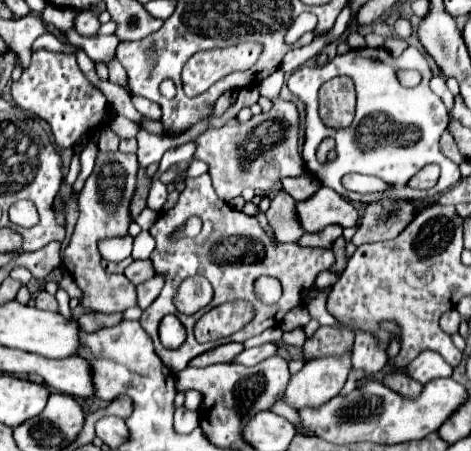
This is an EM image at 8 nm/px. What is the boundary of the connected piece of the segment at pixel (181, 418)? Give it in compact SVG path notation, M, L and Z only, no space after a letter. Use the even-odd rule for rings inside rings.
M184 406L174 412L174 430L178 434L190 434L198 428L198 414L192 410L186 410Z

